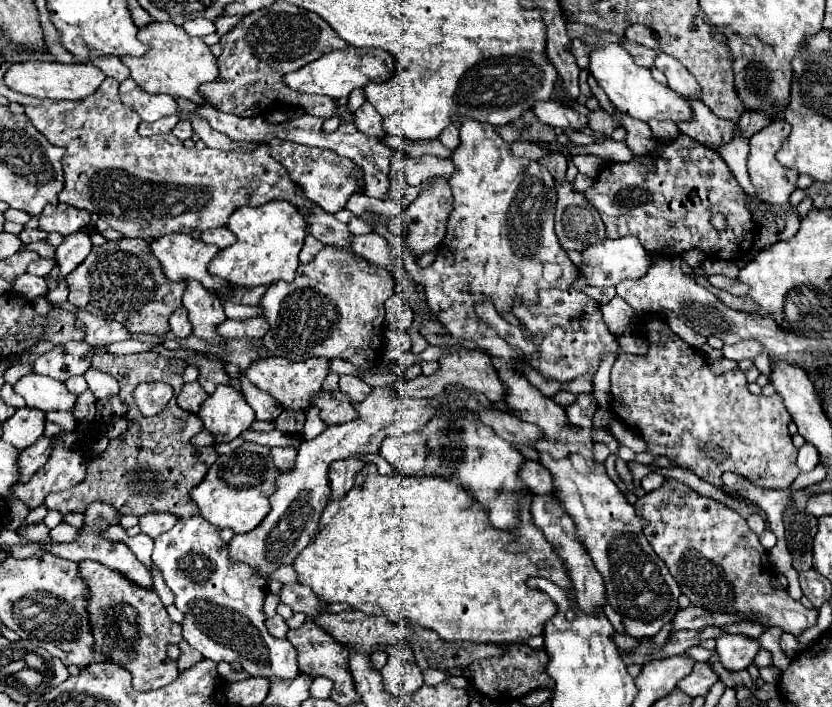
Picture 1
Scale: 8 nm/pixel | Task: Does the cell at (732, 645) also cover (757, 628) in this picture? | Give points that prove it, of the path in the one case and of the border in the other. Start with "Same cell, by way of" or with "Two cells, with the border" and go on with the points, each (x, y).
Two cells, with the border (725, 633), (730, 633), (733, 635), (744, 635), (748, 638), (757, 639)

